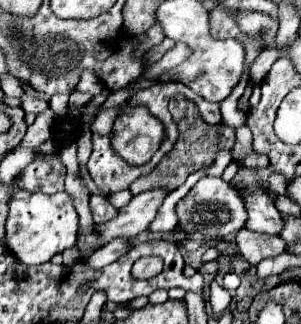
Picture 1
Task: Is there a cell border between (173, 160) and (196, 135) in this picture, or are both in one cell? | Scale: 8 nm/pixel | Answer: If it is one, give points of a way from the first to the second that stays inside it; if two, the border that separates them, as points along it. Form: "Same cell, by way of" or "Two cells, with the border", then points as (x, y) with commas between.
Same cell, by way of (186, 147)

